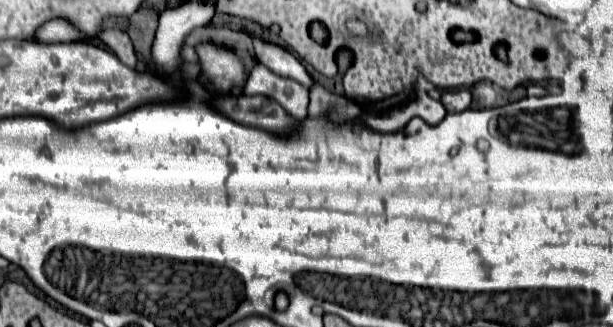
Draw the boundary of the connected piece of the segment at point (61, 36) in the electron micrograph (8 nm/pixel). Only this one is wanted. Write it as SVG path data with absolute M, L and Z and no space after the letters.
M53 18L45 22L37 34L35 40L41 44L55 44L55 42L75 42L75 40L87 40L87 36L75 28L73 22L67 18Z

